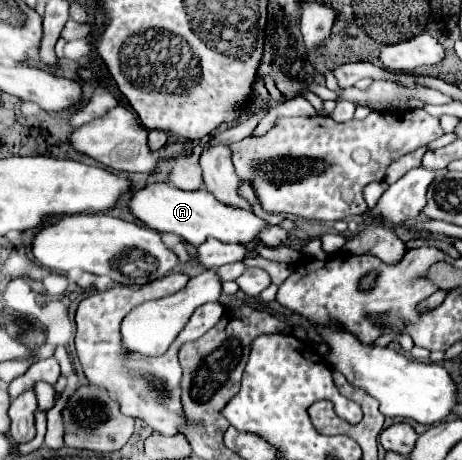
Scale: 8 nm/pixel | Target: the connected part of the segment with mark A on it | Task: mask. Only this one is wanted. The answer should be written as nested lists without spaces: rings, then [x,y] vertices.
[[[151,182],[151,184],[145,184],[141,190],[133,192],[129,200],[129,212],[137,220],[141,220],[147,228],[157,232],[177,234],[193,246],[203,244],[207,238],[217,238],[221,242],[251,242],[255,240],[257,232],[265,224],[265,220],[261,220],[253,212],[245,212],[233,206],[221,204],[207,190],[185,192],[185,190],[173,188],[167,182]]]

